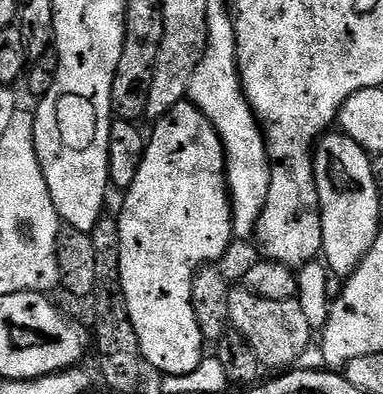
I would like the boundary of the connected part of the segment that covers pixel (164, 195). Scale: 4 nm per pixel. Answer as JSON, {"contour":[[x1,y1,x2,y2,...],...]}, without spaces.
{"contour":[[184,100,175,105,169,113,161,116,155,123,155,131,149,134,145,142,141,168,137,168,137,180,122,195,123,211,117,214,119,231,121,232,121,280,123,281,123,295,127,301,127,307,133,320,133,328,137,332,137,340,141,344,143,361,148,367,160,370,160,375,170,376,173,374,188,374,193,372,205,357,205,339,201,328,197,324,197,316,193,312,191,303,191,282,195,279,195,271,204,264,215,264,219,257,230,248,233,243,233,227,231,225,231,200,227,188,227,157,223,151,221,140,209,124,204,114,194,106,190,100]]}

